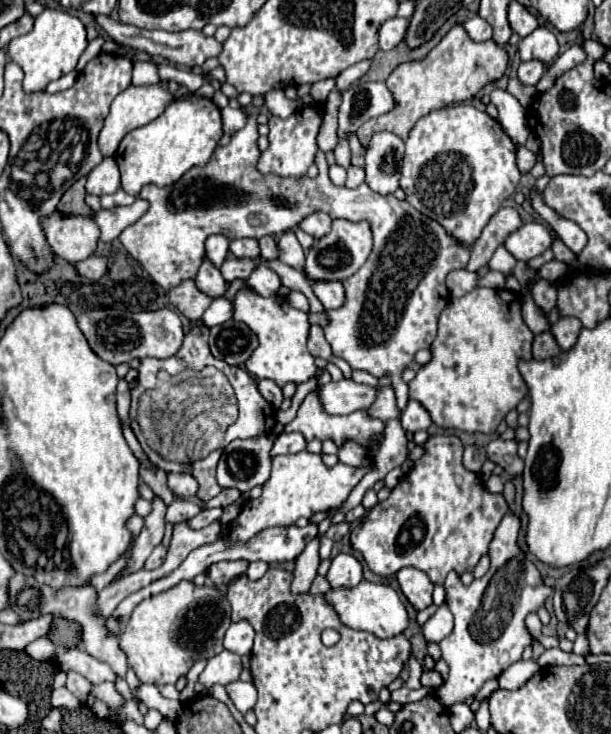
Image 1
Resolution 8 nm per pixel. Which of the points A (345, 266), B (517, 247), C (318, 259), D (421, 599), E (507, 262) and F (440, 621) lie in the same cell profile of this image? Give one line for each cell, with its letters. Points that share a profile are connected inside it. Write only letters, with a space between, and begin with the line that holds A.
A C
B
D
E
F

